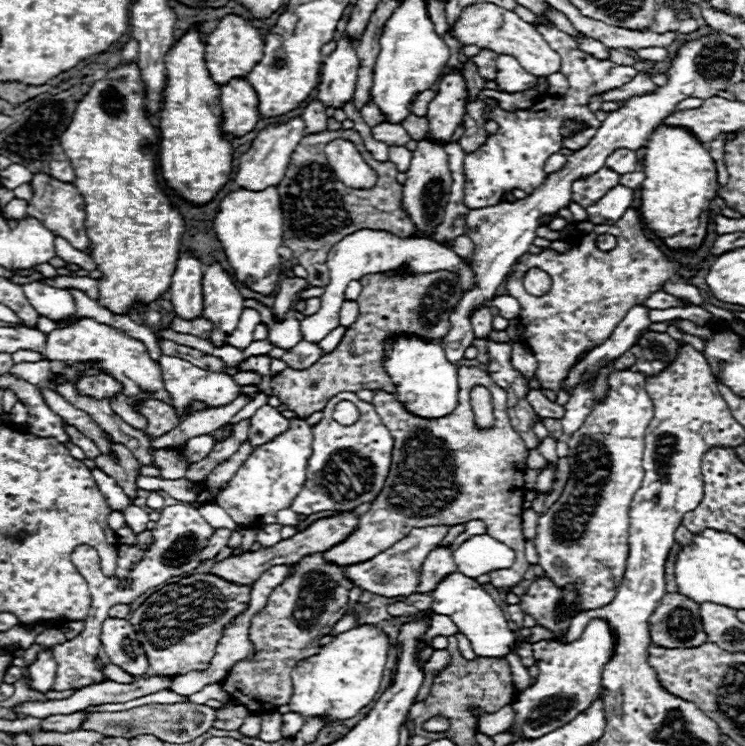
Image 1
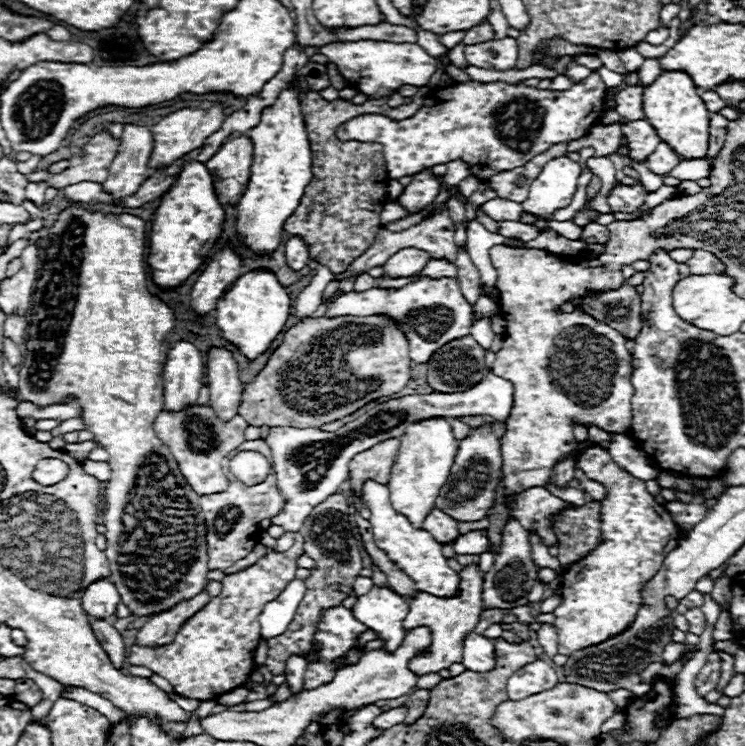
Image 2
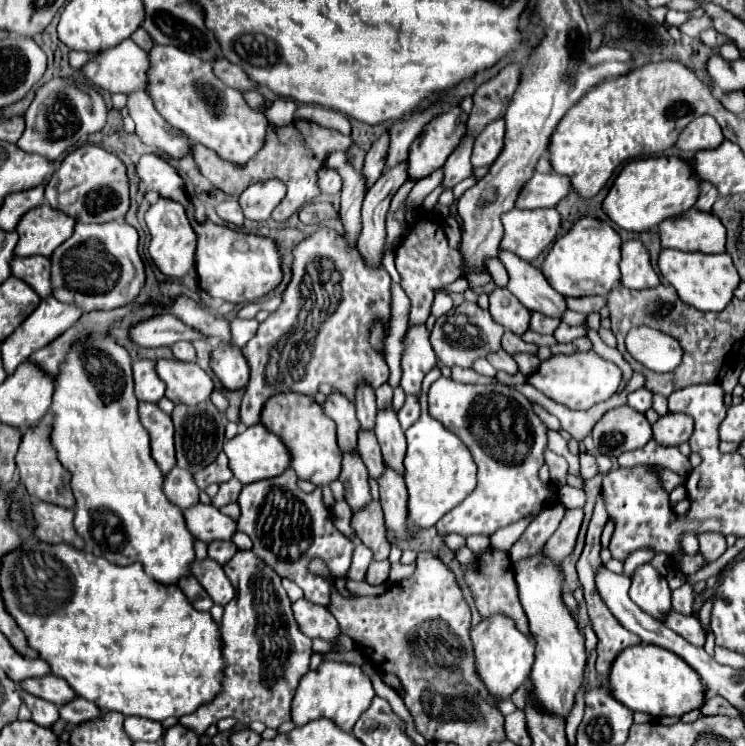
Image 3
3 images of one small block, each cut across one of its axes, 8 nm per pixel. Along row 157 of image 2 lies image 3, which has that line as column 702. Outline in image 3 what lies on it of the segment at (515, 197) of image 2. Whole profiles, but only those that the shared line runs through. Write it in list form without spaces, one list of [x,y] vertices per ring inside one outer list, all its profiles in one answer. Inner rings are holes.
[[[704,534],[704,538],[698,538],[698,540],[700,540],[700,554],[706,564],[718,560],[728,548],[726,538],[720,534]]]

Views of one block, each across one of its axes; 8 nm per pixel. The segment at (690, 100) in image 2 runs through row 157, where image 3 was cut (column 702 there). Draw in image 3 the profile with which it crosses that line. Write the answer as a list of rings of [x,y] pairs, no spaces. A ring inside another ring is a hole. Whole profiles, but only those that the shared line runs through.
[[[638,644],[620,652],[612,664],[610,688],[630,710],[642,710],[652,716],[682,716],[706,702],[706,686],[696,670],[670,650],[652,644]]]

